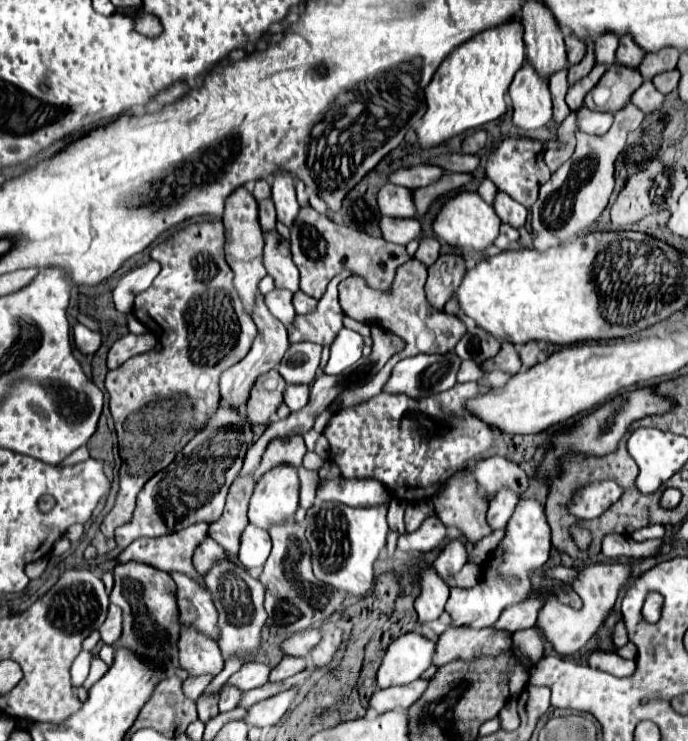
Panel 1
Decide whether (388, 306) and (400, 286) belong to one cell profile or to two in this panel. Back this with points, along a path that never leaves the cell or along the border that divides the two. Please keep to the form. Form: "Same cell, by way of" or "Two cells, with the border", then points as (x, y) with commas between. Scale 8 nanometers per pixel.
Same cell, by way of (396, 298)

